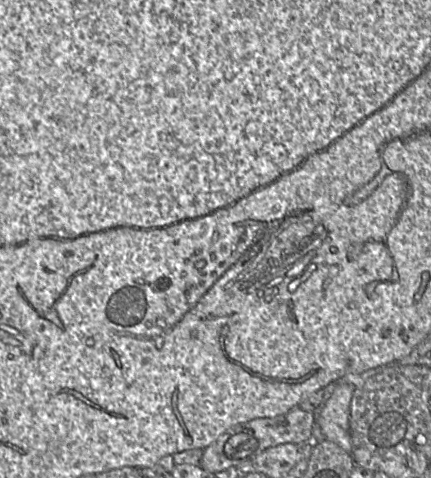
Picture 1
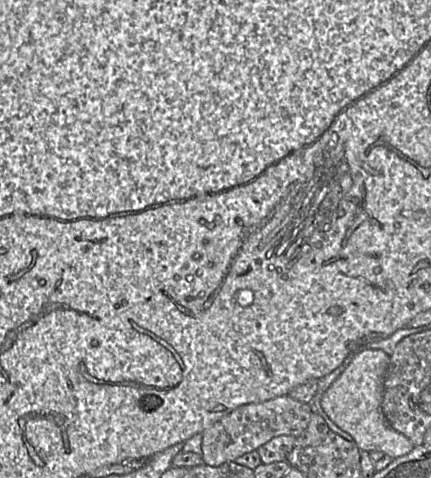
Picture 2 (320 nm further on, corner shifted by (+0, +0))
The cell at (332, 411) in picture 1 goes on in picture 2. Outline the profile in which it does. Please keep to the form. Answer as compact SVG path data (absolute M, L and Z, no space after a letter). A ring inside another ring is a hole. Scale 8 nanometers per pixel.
M360 349L333 384L324 392L321 406L326 415L340 429L350 434L361 451L380 451L394 459L410 453L414 445L394 430L382 412L384 377L390 355L379 349Z

